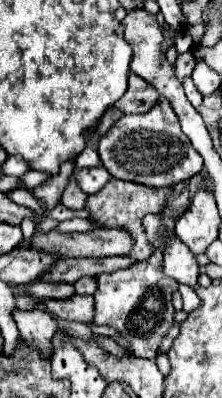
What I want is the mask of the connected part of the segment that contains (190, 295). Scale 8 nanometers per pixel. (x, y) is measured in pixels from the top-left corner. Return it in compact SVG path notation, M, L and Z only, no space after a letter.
M180 286L178 288L178 292L182 294L182 302L184 302L184 312L192 312L192 310L196 310L198 308L198 304L200 304L200 298L196 296L196 292L190 288L190 286Z

